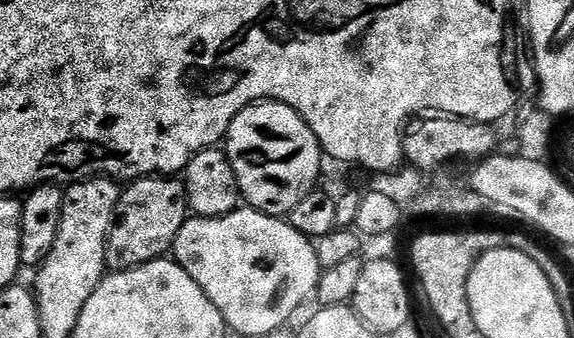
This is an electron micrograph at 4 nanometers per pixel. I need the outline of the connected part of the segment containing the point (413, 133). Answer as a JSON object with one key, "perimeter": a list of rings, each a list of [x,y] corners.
{"perimeter":[[[450,114],[418,116],[406,125],[401,135],[404,161],[421,170],[437,170],[460,158],[466,158],[469,164],[476,164],[498,149],[497,134],[493,130],[496,129],[488,122],[472,122],[469,118],[456,118]]]}

